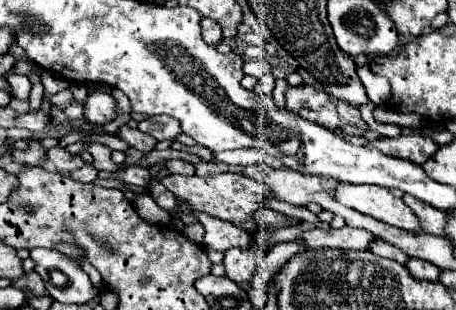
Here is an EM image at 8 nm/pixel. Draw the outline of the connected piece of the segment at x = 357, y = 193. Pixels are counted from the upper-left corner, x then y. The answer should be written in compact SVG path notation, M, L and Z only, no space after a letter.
M340 185L336 199L346 207L352 207L364 215L370 215L386 225L398 227L406 233L424 233L420 219L414 211L398 197L394 197L386 187L380 185Z

